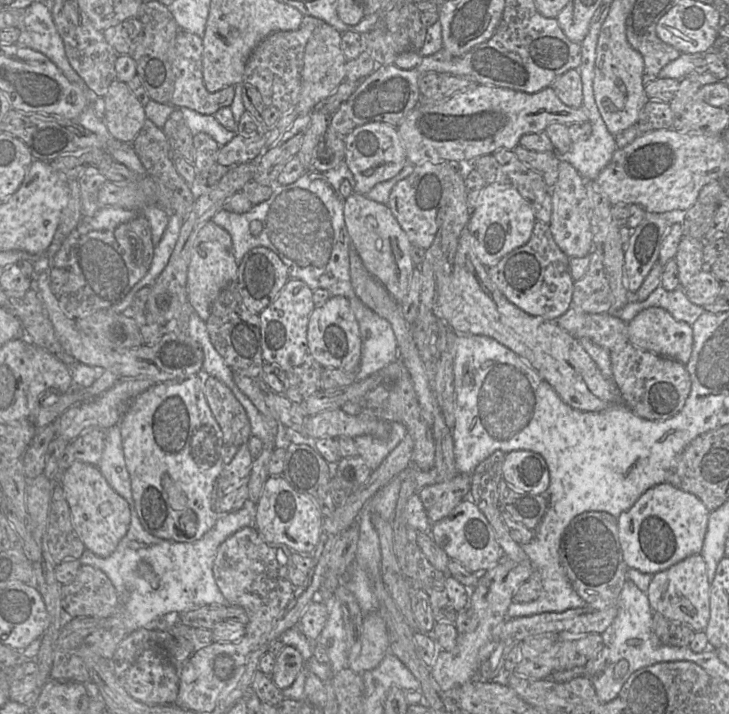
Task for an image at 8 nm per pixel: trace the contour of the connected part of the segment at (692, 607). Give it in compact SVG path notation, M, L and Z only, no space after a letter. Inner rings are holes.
M696 554L652 575L646 594L653 612L701 632L705 630L710 617L709 590L706 563L700 554Z

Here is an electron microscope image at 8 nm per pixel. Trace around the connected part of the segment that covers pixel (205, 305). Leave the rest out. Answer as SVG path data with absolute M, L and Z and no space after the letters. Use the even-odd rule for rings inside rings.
M211 220L207 221L197 233L187 271L188 301L202 320L206 321L209 318L211 304L219 292L230 283L236 282L237 271L238 264L230 234Z

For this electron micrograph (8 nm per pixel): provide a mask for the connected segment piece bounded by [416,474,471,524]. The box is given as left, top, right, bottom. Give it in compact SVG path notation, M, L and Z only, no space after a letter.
M457 474L451 480L428 485L416 494L421 499L429 521L437 523L447 517L465 498L469 498L471 474Z

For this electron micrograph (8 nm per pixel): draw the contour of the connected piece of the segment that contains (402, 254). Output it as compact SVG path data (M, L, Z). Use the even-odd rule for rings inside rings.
M353 192L345 199L344 220L352 245L357 250L364 266L401 304L409 288L409 281L416 267L411 258L412 244L406 232L393 215L391 209L382 203Z

